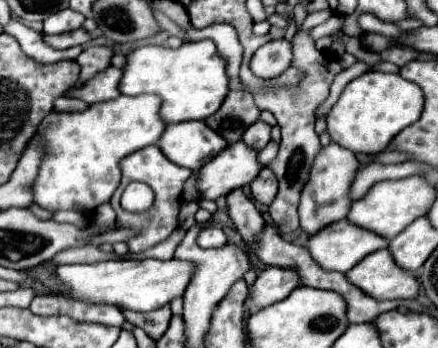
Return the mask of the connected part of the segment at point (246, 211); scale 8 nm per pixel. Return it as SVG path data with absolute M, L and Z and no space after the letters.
M242 189L232 191L226 199L228 199L228 215L230 215L230 219L234 221L238 233L242 235L242 239L246 243L246 247L254 249L256 235L260 235L262 227L266 227L262 215L254 207L252 199L248 199L244 195Z

